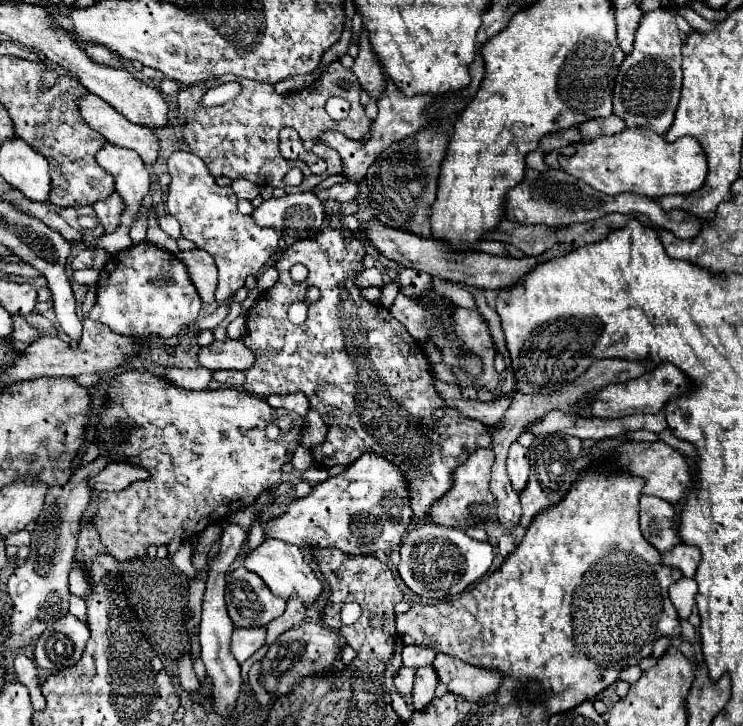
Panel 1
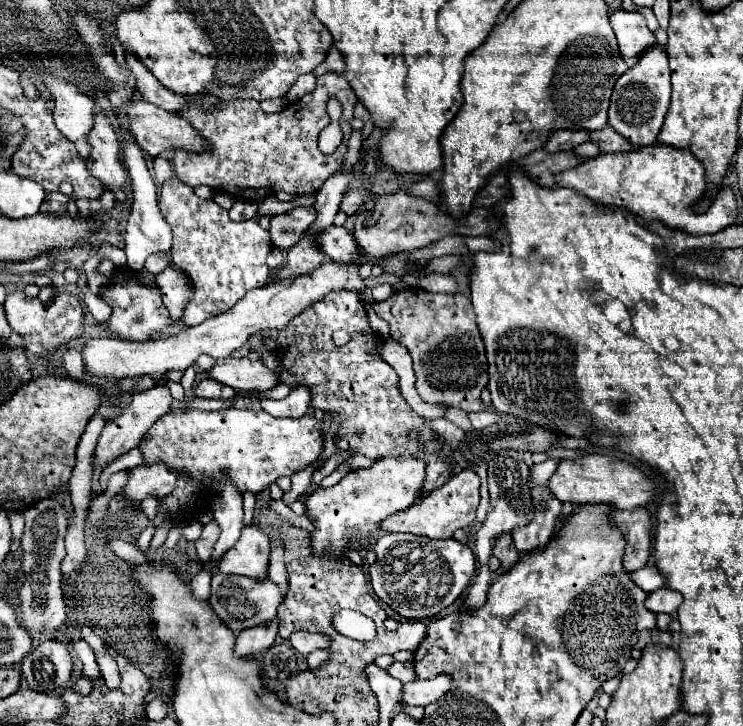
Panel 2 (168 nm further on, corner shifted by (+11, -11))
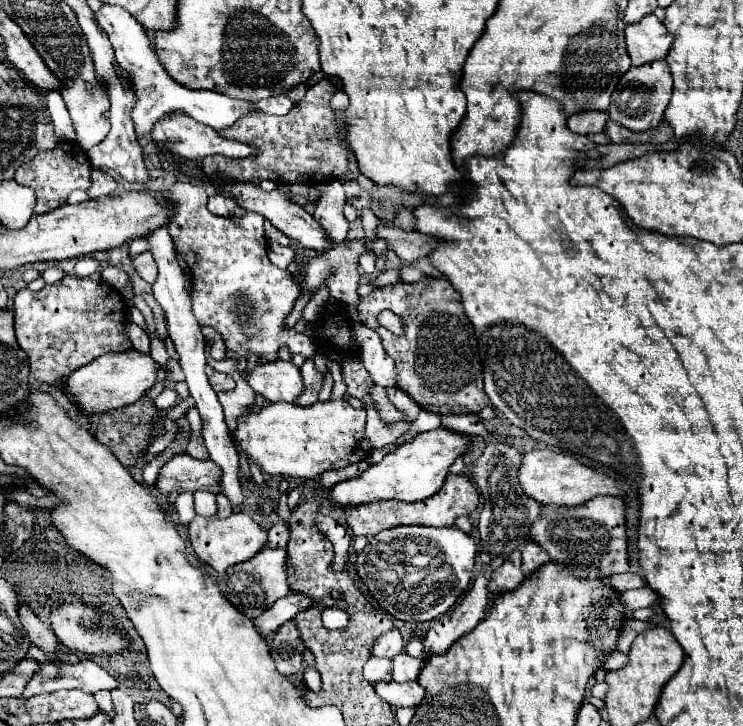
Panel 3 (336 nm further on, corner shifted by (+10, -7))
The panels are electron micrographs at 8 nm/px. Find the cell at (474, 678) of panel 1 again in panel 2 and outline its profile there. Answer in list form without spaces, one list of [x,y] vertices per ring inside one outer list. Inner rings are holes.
[[[438,675],[434,679],[424,679],[424,681],[416,679],[408,685],[404,685],[400,703],[426,707],[426,705],[438,701],[450,689],[450,683],[452,683],[452,679],[448,675]]]

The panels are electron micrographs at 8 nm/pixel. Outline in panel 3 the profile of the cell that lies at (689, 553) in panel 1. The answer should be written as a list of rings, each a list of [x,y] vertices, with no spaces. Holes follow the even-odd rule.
[[[621,573],[621,575],[611,575],[605,583],[615,587],[617,591],[627,591],[627,589],[639,589],[645,585],[645,581],[635,575],[635,573]]]

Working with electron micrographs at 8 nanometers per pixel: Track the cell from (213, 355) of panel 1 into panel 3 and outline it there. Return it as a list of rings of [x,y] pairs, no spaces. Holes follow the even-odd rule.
[[[257,363],[247,373],[249,387],[267,401],[291,401],[301,395],[301,373],[293,363]]]

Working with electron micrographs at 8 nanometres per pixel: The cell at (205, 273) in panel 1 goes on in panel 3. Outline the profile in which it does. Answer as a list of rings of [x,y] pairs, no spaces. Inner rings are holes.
[[[147,251],[141,253],[141,255],[137,255],[137,257],[133,259],[133,267],[135,267],[135,271],[141,275],[143,281],[155,283],[155,279],[157,279],[157,265],[155,265],[155,259],[153,259]]]

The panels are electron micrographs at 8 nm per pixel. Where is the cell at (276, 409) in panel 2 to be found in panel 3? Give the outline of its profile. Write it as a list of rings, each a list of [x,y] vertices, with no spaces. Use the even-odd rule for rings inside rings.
[[[307,359],[301,367],[301,377],[303,377],[303,393],[293,401],[295,405],[313,405],[317,403],[317,395],[319,395],[319,389],[321,389],[321,383],[323,383],[323,377],[317,373],[317,369],[313,367],[313,361]]]

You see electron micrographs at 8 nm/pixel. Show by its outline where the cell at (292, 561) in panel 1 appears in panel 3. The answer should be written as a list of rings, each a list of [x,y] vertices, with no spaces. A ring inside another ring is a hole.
[[[233,513],[227,519],[195,517],[189,523],[189,541],[201,561],[211,565],[215,571],[225,571],[229,565],[253,559],[253,555],[257,555],[257,551],[267,545],[267,531],[247,513]]]

